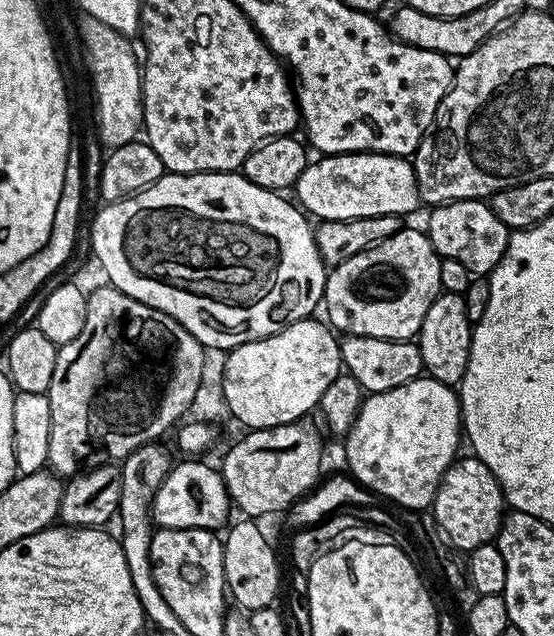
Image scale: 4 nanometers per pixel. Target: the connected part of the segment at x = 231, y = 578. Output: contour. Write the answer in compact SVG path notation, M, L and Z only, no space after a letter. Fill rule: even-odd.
M240 520L237 526L227 527L228 535L223 535L224 544L224 585L227 593L237 602L237 607L251 612L258 608L266 608L273 605L277 600L276 593L280 590L280 566L276 563L276 554L272 551L272 546L268 543L268 538L259 530L257 523L252 520Z

